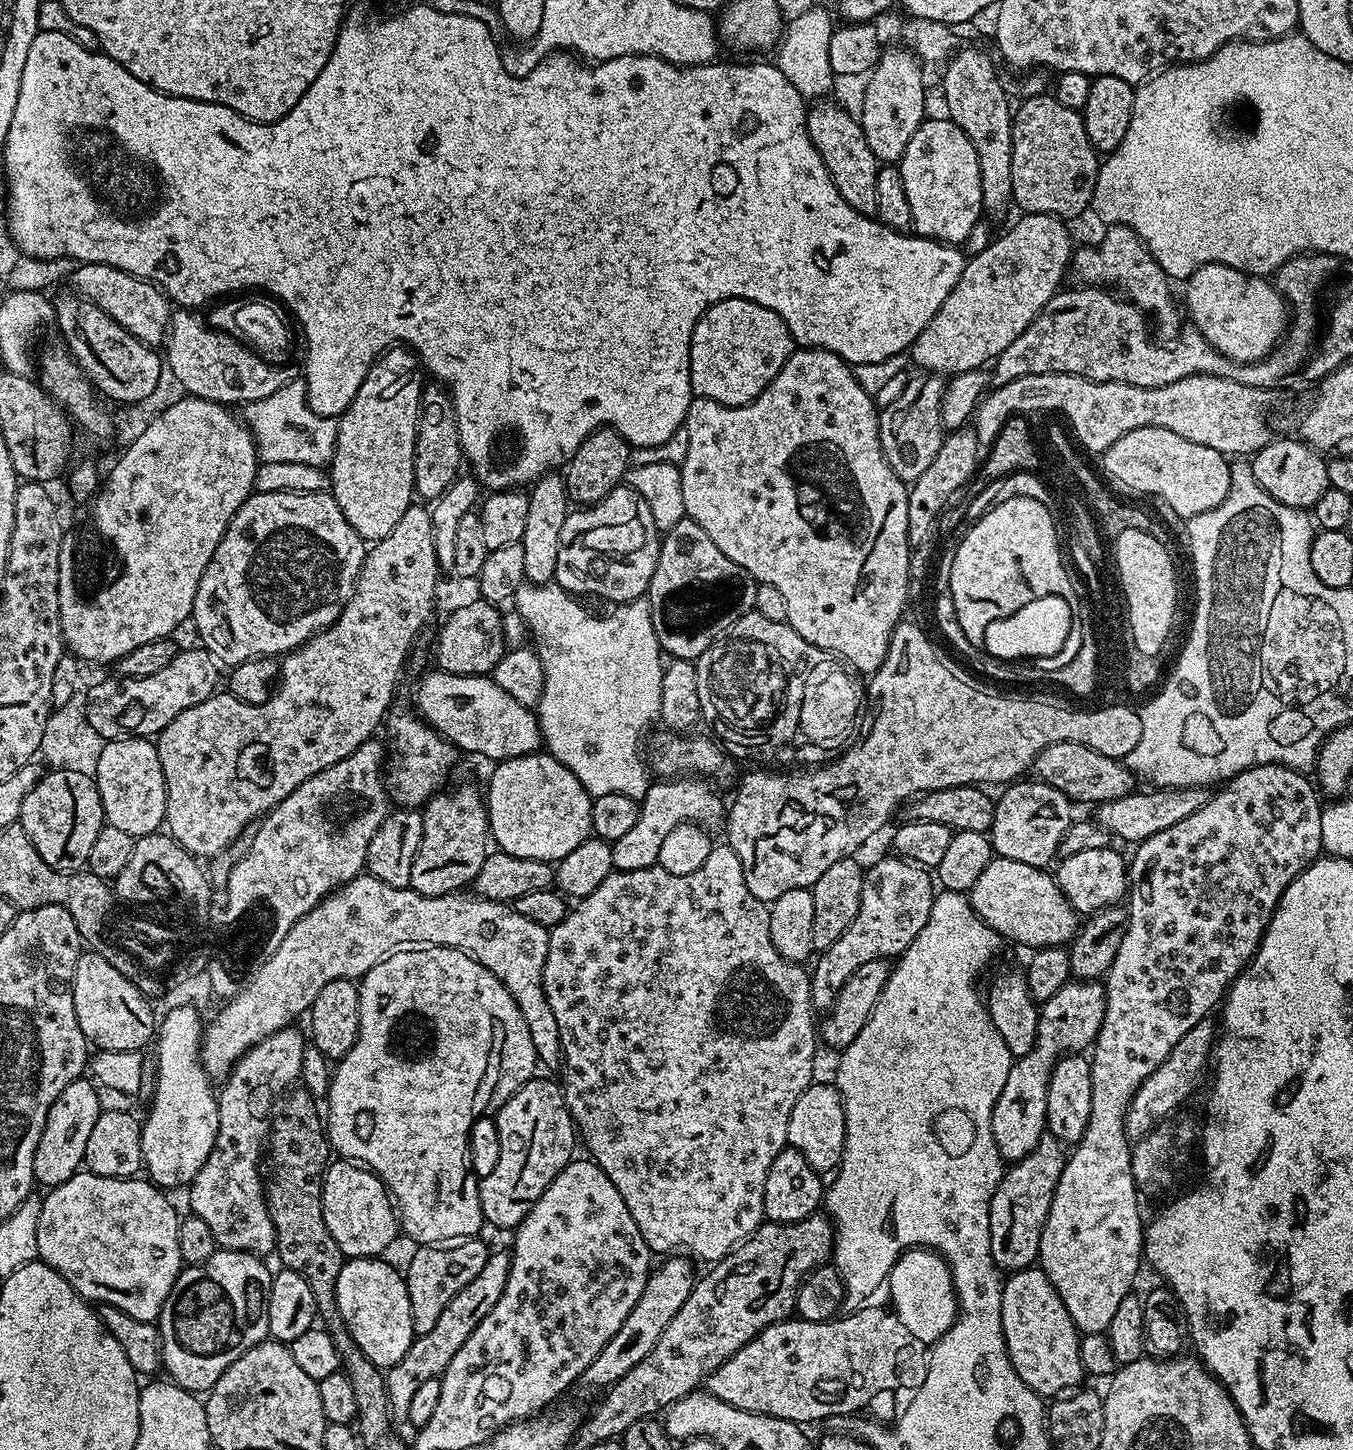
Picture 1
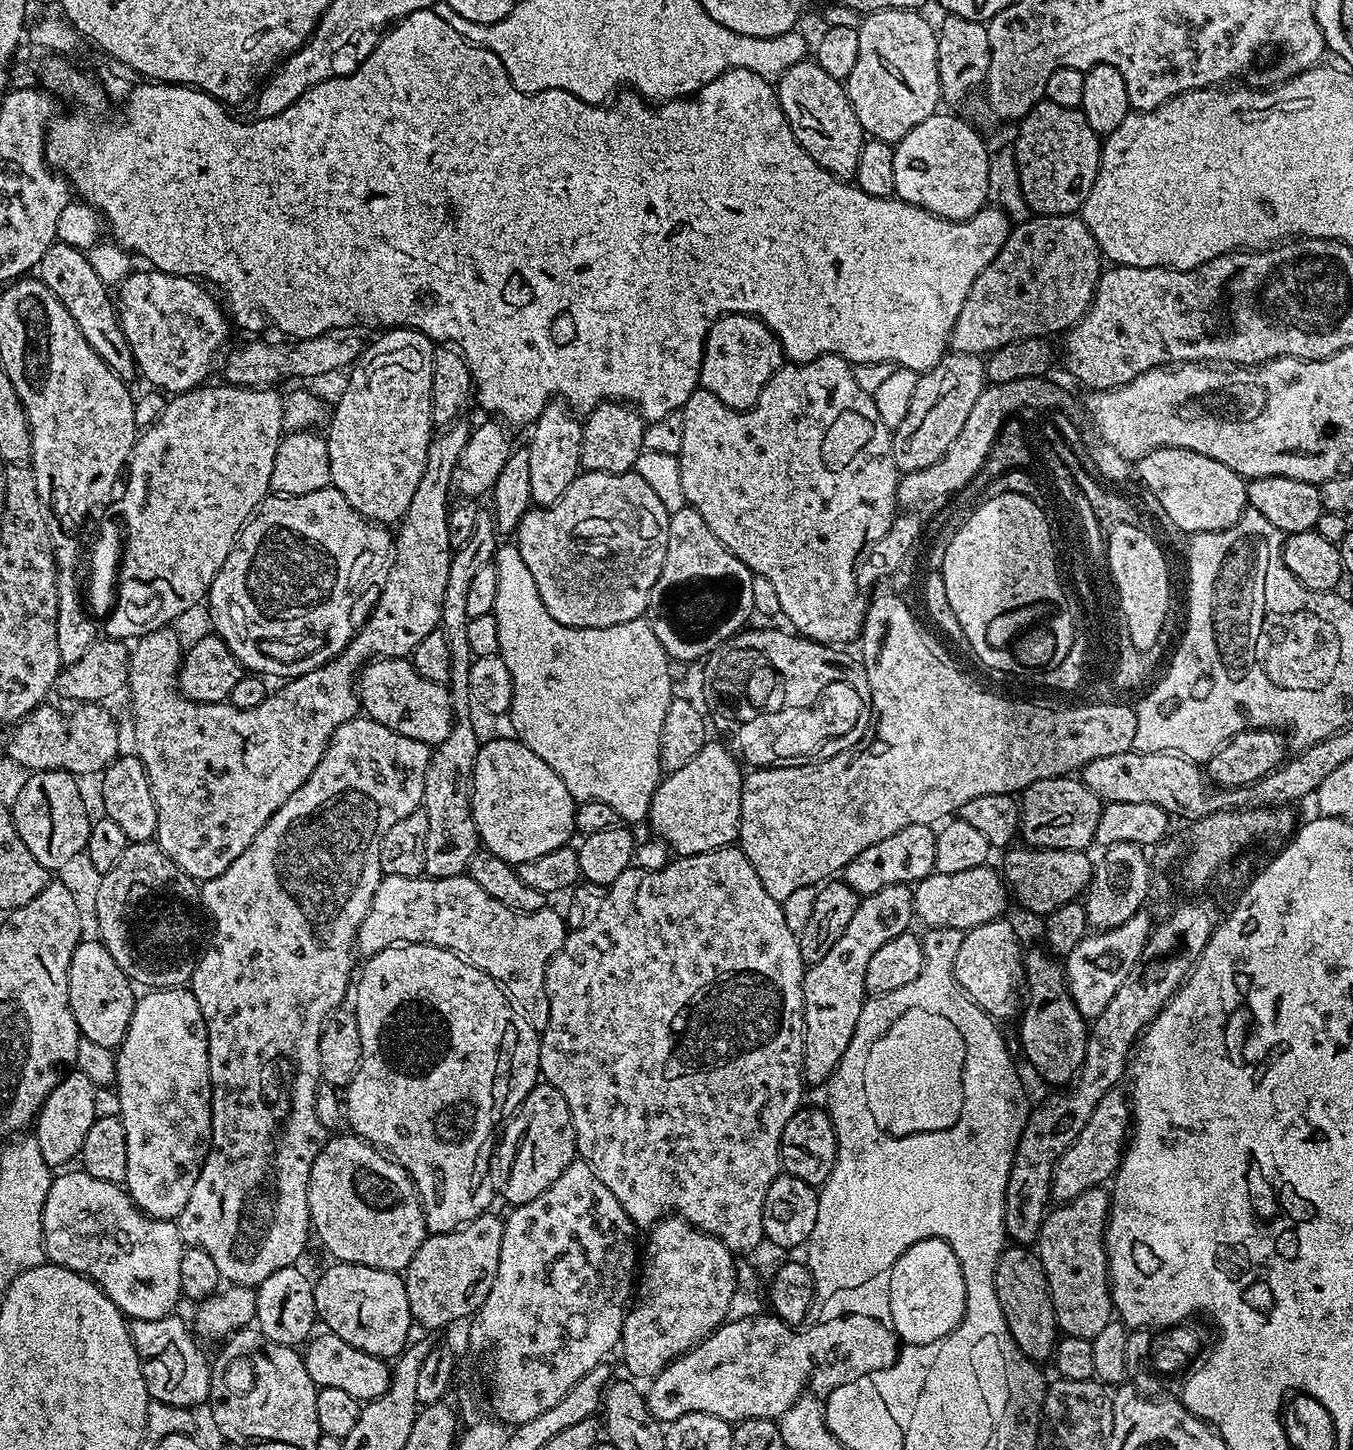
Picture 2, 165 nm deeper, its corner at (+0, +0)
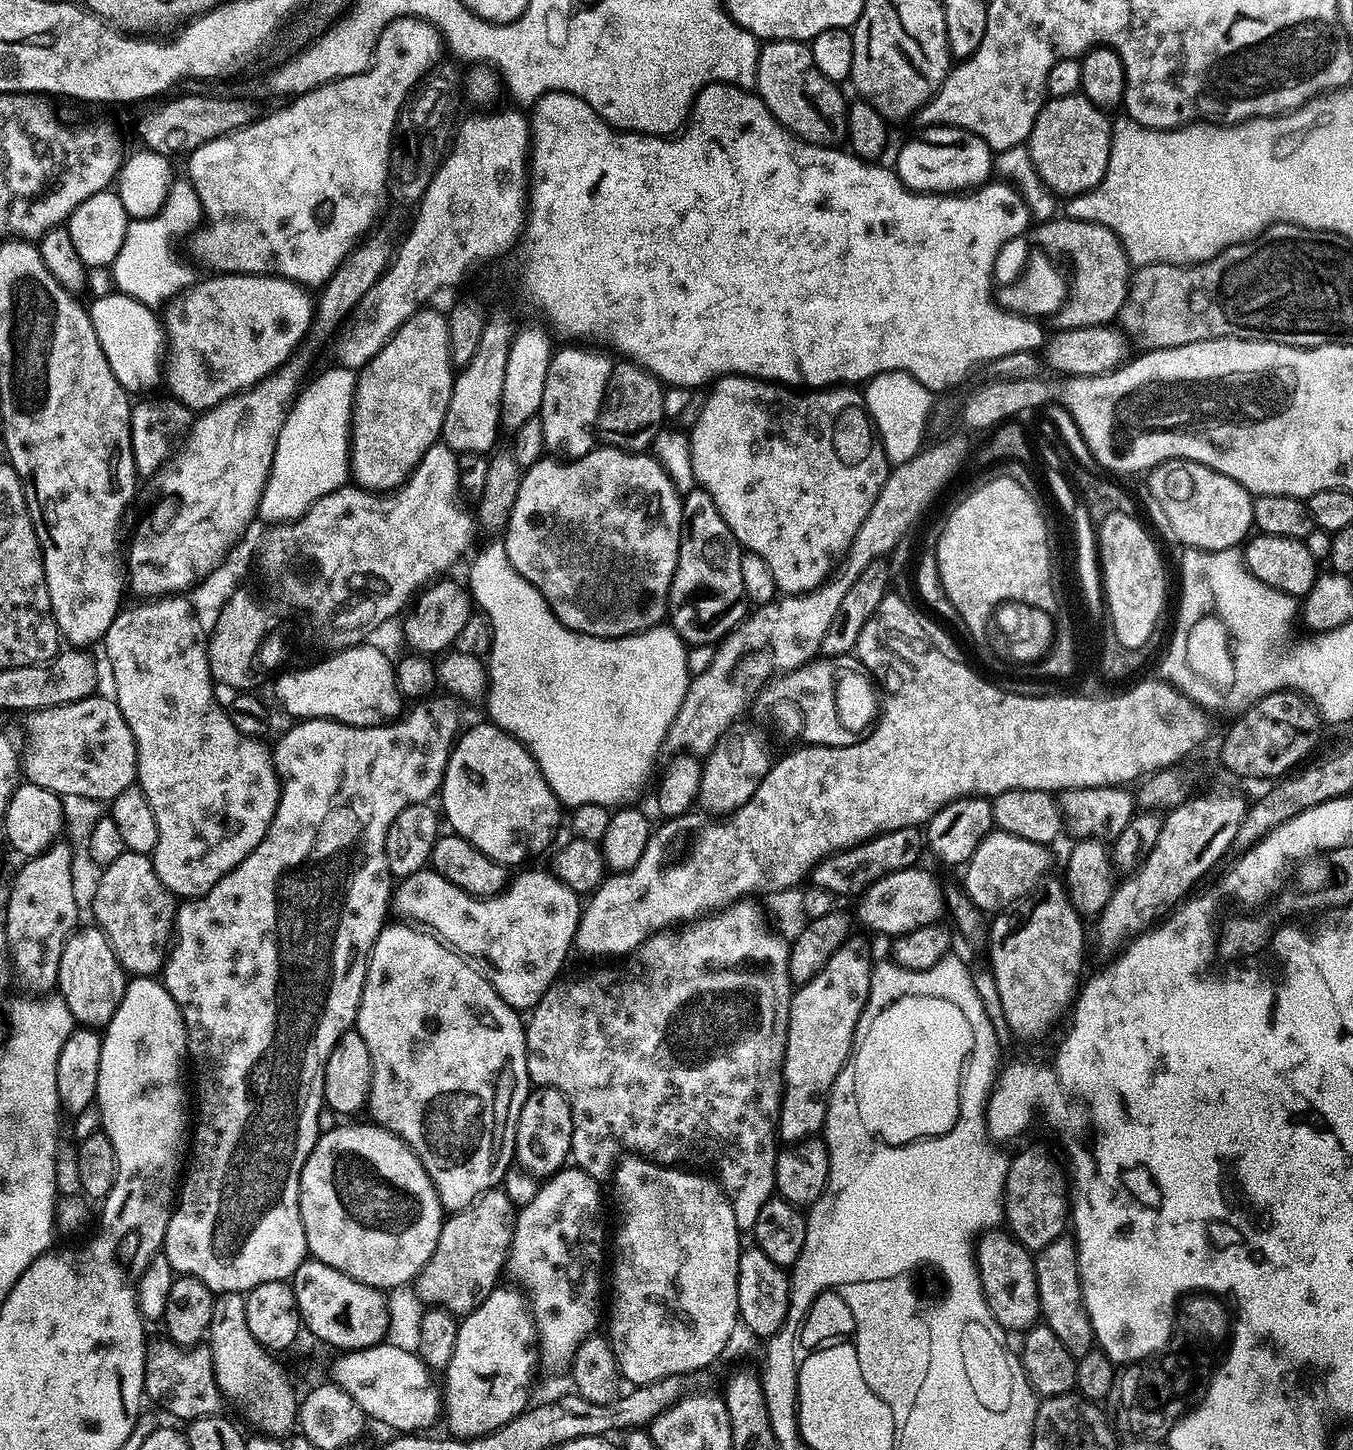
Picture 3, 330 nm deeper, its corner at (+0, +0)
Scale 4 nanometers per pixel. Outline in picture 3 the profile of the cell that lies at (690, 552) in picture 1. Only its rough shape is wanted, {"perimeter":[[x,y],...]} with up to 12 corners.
{"perimeter":[[697,486],[668,591],[685,645],[744,596],[742,549]]}

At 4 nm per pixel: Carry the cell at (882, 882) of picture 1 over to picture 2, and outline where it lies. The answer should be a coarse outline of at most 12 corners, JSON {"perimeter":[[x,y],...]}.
{"perimeter":[[912,888],[861,899],[804,974],[804,1079],[831,1080],[866,966],[914,924]]}

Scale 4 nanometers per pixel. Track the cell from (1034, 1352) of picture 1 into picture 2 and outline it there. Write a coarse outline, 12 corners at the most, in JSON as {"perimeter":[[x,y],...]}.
{"perimeter":[[1005,1247],[994,1286],[1016,1345],[1033,1362],[1058,1329],[1039,1255]]}

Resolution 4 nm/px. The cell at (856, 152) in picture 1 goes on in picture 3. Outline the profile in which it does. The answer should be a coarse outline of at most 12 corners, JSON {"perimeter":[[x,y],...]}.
{"perimeter":[[807,43],[761,47],[754,91],[808,144],[848,134],[837,81]]}

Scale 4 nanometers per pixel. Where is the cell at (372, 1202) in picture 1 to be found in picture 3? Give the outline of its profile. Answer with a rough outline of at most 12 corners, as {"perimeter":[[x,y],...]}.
{"perimeter":[[375,1122],[321,1131],[302,1166],[309,1253],[411,1285],[446,1213]]}

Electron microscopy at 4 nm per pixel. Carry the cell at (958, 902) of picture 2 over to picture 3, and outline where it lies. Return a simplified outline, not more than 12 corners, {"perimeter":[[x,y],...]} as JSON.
{"perimeter":[[917,866],[874,881],[855,919],[895,938],[946,916],[945,889]]}

